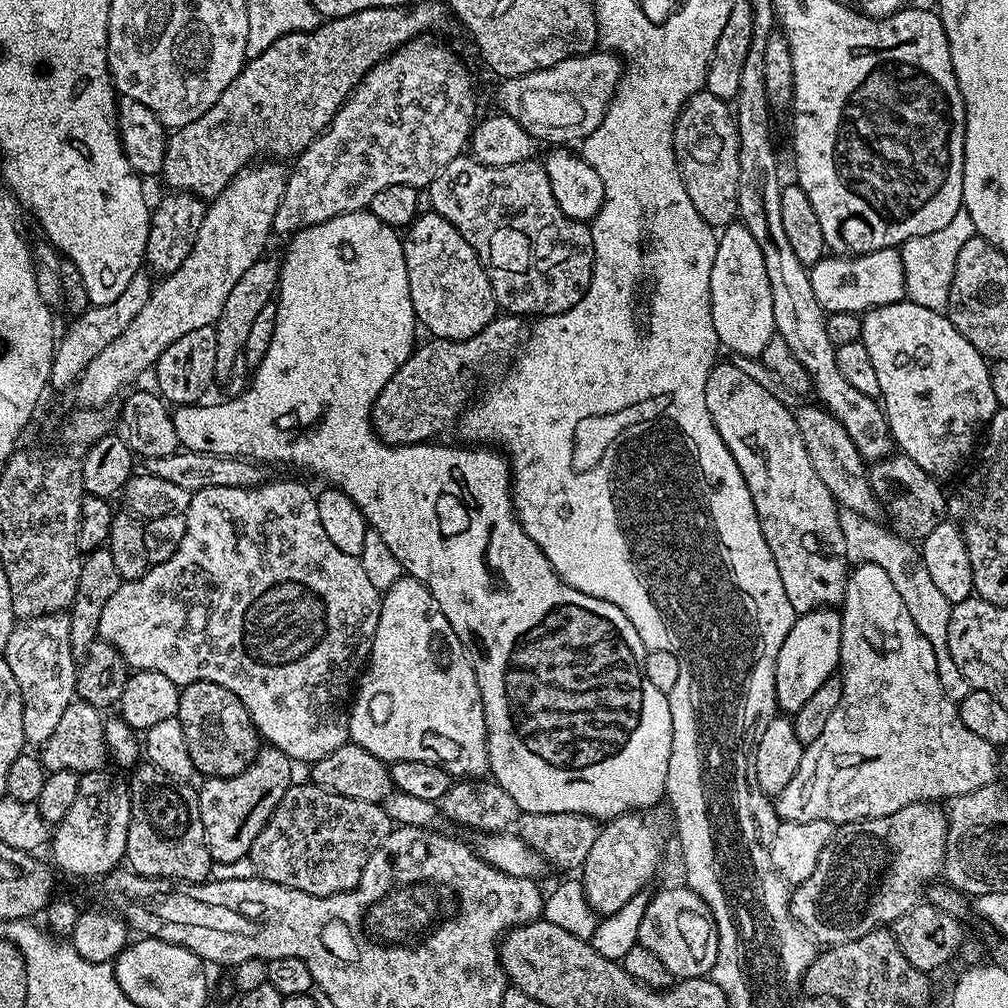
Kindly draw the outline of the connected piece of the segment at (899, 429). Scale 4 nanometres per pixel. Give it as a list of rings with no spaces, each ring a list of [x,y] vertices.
[[[907,298],[863,313],[859,340],[866,346],[874,371],[878,373],[879,399],[884,415],[888,417],[895,447],[918,462],[926,474],[937,478],[954,475],[963,466],[964,459],[973,455],[982,429],[998,407],[989,361],[958,334],[944,312],[926,310],[926,306],[918,306]]]

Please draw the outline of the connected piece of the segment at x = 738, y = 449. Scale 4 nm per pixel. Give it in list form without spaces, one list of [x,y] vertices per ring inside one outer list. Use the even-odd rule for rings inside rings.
[[[717,362],[706,378],[706,410],[710,410],[710,418],[718,434],[722,434],[722,442],[726,442],[730,454],[734,454],[742,478],[746,478],[750,498],[754,498],[756,517],[762,526],[766,546],[770,546],[770,554],[774,554],[774,566],[778,566],[778,574],[782,574],[782,587],[786,590],[786,598],[790,598],[790,606],[794,606],[797,614],[840,606],[844,602],[850,561],[838,522],[838,505],[806,455],[793,409],[788,409],[774,393],[772,388],[758,386],[750,374],[742,374],[734,362]]]

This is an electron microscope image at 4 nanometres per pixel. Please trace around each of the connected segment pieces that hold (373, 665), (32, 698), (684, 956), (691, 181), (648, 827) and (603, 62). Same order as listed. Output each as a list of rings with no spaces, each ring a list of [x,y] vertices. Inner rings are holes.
[[[407,574],[401,575],[400,580],[394,582],[394,586],[388,587],[382,594],[380,613],[378,614],[378,630],[374,634],[372,643],[372,655],[369,656],[368,663],[359,677],[358,687],[355,689],[354,699],[350,705],[349,734],[351,743],[362,746],[367,752],[385,762],[409,760],[410,762],[439,764],[454,778],[484,778],[489,775],[488,731],[482,706],[482,694],[478,686],[478,678],[472,669],[472,661],[465,653],[464,643],[458,638],[458,634],[454,634],[454,626],[450,626],[450,622],[446,622],[446,614],[442,614],[438,602],[434,602],[434,594],[430,594],[430,590],[422,582],[418,582]]]
[[[52,612],[48,616],[39,616],[33,620],[17,623],[12,629],[10,642],[2,656],[8,661],[10,670],[14,670],[14,678],[18,678],[18,690],[22,690],[24,739],[29,745],[42,746],[50,738],[50,734],[54,734],[66,706],[70,706],[76,696],[78,660],[72,655],[70,622],[67,615],[64,612]]]
[[[687,886],[664,888],[657,896],[653,895],[649,899],[646,910],[642,914],[642,926],[638,926],[638,942],[646,946],[646,950],[652,951],[666,966],[666,970],[670,970],[674,978],[689,980],[695,976],[708,976],[718,958],[716,922],[700,894],[693,892]]]
[[[706,90],[694,93],[680,112],[674,126],[674,150],[676,160],[680,164],[680,177],[686,186],[686,194],[690,194],[690,202],[694,202],[694,210],[698,210],[701,218],[714,230],[723,230],[733,223],[738,216],[738,150],[740,135],[736,129],[736,118],[729,101],[714,98]]]
[[[652,810],[625,812],[607,821],[601,827],[598,838],[578,879],[584,885],[586,902],[596,911],[597,917],[613,916],[618,910],[629,907],[639,892],[645,891],[648,883],[660,868],[664,856],[664,820]]]
[[[593,50],[586,56],[575,56],[574,58],[566,58],[562,62],[558,62],[552,68],[547,68],[546,70],[538,70],[537,72],[531,72],[530,74],[522,74],[521,76],[509,76],[503,81],[504,84],[496,92],[496,100],[500,103],[499,111],[503,115],[514,118],[514,122],[518,122],[522,126],[522,130],[526,130],[529,134],[534,137],[538,142],[543,142],[544,140],[548,146],[568,146],[571,140],[576,140],[576,142],[583,141],[585,136],[594,134],[594,130],[598,130],[598,126],[602,122],[602,118],[606,114],[606,110],[612,105],[612,99],[616,93],[616,88],[620,85],[620,78],[622,75],[622,60],[617,53],[611,50]]]

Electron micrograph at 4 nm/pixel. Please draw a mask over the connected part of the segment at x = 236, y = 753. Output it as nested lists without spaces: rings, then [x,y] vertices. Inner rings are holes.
[[[194,682],[180,688],[178,698],[178,710],[176,717],[182,722],[182,734],[186,734],[186,750],[190,754],[190,762],[201,777],[210,776],[237,776],[242,774],[254,762],[254,758],[260,753],[262,737],[256,731],[256,726],[246,706],[230,690],[218,686],[214,682]]]

